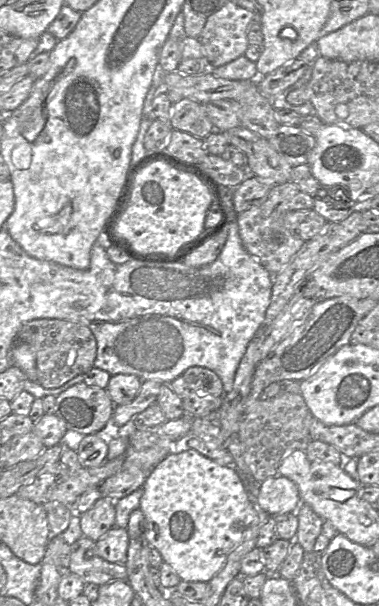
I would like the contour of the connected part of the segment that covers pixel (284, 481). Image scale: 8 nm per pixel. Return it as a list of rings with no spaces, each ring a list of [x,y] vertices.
[[[271,476],[260,484],[257,505],[270,516],[294,512],[301,503],[298,486],[285,476]]]

